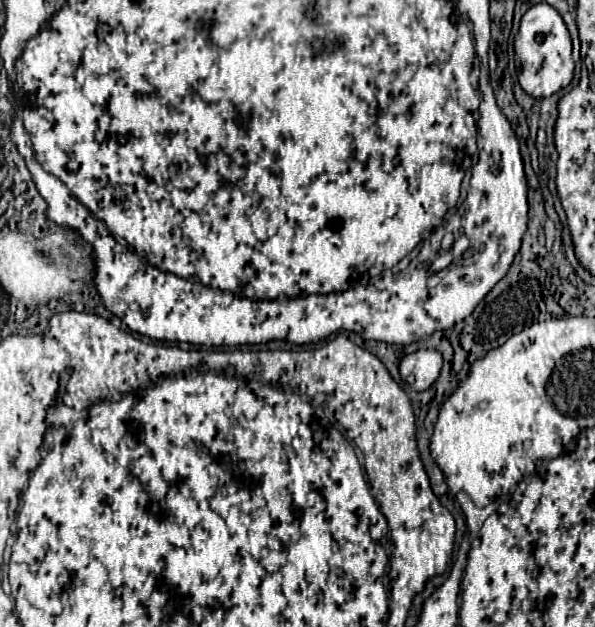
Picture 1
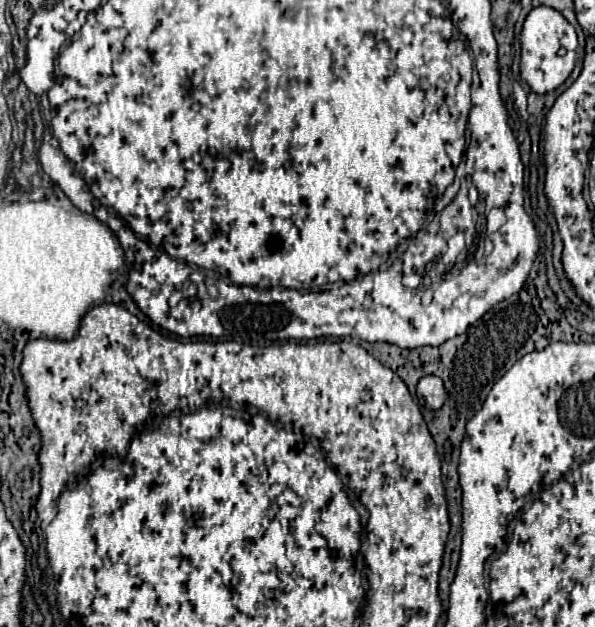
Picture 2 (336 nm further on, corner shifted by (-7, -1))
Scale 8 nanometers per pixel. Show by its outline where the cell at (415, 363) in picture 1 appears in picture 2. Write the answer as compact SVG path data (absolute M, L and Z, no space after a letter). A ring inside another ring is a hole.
M434 374L422 376L418 386L416 386L416 392L418 392L418 398L424 402L424 406L430 410L440 408L444 404L444 398L446 398L444 382L442 382L442 378L438 378Z

